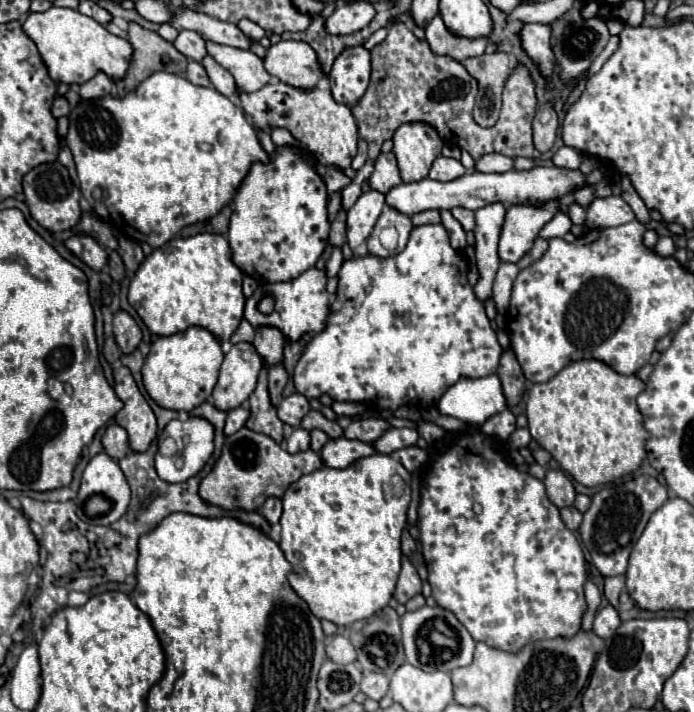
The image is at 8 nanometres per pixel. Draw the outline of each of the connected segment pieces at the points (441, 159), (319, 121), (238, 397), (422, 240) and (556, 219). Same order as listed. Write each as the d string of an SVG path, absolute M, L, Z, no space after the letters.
M438 155L430 167L430 179L436 179L436 181L452 181L452 179L458 179L466 173L464 165L458 161L458 159L450 159L450 157L444 157L444 155Z
M268 83L254 93L240 93L244 113L252 117L256 129L270 131L274 127L288 129L294 139L304 145L308 151L318 155L322 165L334 165L348 169L352 157L356 155L358 145L358 125L352 117L348 105L336 103L330 95L330 89L298 89L286 83Z
M236 343L226 353L220 367L220 377L214 387L214 407L230 411L240 407L254 391L258 373L262 369L262 359L252 343Z
M442 223L436 225L420 225L414 227L408 239L408 245L390 257L374 257L374 255L364 255L364 257L352 257L352 259L344 259L340 273L338 273L338 291L336 291L336 299L330 305L330 313L326 319L326 325L320 333L316 333L310 343L304 347L304 353L300 357L300 361L296 363L294 369L294 385L296 391L300 395L304 395L306 399L318 399L320 395L330 395L334 401L356 401L356 403L378 403L378 409L398 409L402 405L408 403L422 403L422 405L434 405L440 397L442 391L446 391L446 387L454 385L462 375L466 377L486 377L490 373L496 373L498 369L498 361L502 355L502 347L496 339L496 331L490 325L490 319L486 317L484 305L478 303L478 299L474 299L474 291L466 279L466 271L468 263L466 259L456 253L450 247L448 241L448 233L444 229Z
M558 211L542 229L540 229L540 233L538 233L538 237L542 237L542 239L552 239L552 237L564 237L568 231L570 231L570 227L572 227L572 221L570 221L570 217L566 215L566 213L562 213L562 211Z

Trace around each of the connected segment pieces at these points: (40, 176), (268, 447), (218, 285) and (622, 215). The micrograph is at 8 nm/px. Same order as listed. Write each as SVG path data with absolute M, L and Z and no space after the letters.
M42 163L34 169L30 169L24 177L22 177L22 185L24 185L24 195L26 195L26 205L30 209L30 215L48 231L52 233L60 233L64 229L72 229L80 215L82 209L78 205L80 201L80 189L70 181L68 169L60 163Z
M242 427L234 435L226 437L224 449L220 459L216 461L212 473L208 473L202 481L200 495L208 503L214 503L222 509L258 509L266 497L278 495L282 497L284 491L290 487L290 483L298 481L302 475L320 469L322 457L320 453L308 449L302 453L288 453L284 451L274 439L270 439L264 433L250 431L248 427Z
M214 233L176 237L146 255L130 283L128 301L154 335L174 335L178 331L188 329L190 325L198 325L214 333L220 341L230 339L230 335L238 329L246 303L242 295L242 271L230 259L228 239L224 235Z
M620 195L594 199L586 207L586 225L590 229L618 227L618 225L624 225L628 221L634 221L634 211Z

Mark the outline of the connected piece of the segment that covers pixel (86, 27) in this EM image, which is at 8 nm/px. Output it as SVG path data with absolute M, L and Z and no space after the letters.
M50 7L42 13L28 13L22 21L22 31L36 43L48 75L56 83L86 83L94 71L106 71L110 79L122 79L130 65L130 43L112 35L104 25L74 9Z

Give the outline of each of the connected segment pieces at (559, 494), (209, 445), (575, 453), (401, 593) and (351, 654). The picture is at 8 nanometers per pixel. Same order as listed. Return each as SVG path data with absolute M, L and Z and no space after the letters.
M548 469L546 477L544 477L544 485L546 485L548 499L556 507L574 505L576 491L574 491L574 485L572 485L570 477L566 477L566 473L562 473L560 469Z
M190 415L186 421L172 419L164 427L162 437L172 437L176 441L176 445L178 445L176 455L164 457L164 455L156 453L156 457L154 457L154 467L156 467L158 477L162 481L168 481L168 483L184 483L186 479L198 475L202 471L202 467L206 465L206 461L210 459L212 451L214 451L214 425L204 417L192 417Z
M582 359L564 367L556 377L546 383L530 387L526 403L528 429L532 437L552 453L560 467L570 473L578 483L586 487L612 483L632 471L636 471L646 457L644 441L646 429L642 427L642 415L636 407L636 397L642 391L644 381L636 375L620 375L598 359Z
M404 555L402 557L402 571L400 571L400 577L398 577L398 583L396 583L394 597L396 597L398 603L406 603L410 597L420 593L420 589L422 589L420 575L418 575L416 567L410 563L410 559Z
M334 635L334 637L328 641L326 653L328 653L328 659L330 659L330 661L340 663L340 665L346 665L346 663L354 663L354 661L356 661L354 645L350 643L350 639L346 639L346 637L342 637L342 635Z

